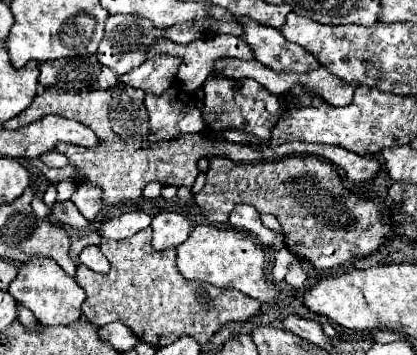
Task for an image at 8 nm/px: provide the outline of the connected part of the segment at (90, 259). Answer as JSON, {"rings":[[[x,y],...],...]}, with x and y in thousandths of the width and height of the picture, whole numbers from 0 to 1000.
{"rings":[[[213,690],[213,696],[204,696],[204,701],[194,707],[194,718],[189,718],[189,735],[194,735],[199,746],[209,746],[213,758],[233,763],[233,769],[257,769],[257,763],[261,763],[261,735],[257,735],[257,724],[242,713],[237,690]]]}

